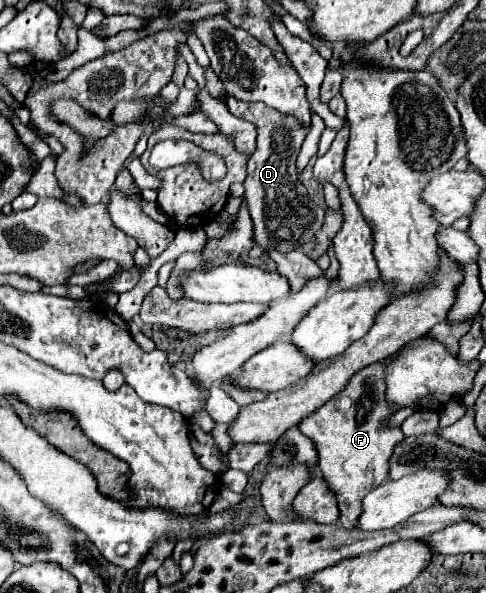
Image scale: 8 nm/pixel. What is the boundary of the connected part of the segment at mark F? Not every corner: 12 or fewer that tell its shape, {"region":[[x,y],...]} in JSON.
{"region":[[381,363],[299,423],[359,531],[363,497],[389,477],[401,429],[379,429]]}

